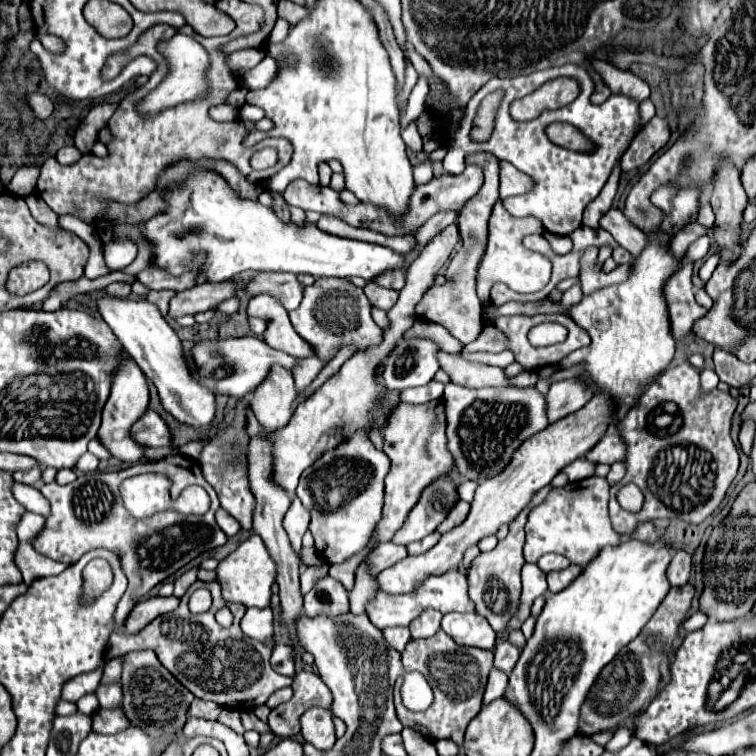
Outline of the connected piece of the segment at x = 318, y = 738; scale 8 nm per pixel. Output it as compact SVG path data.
M309 708L301 716L301 736L317 750L329 750L335 744L333 714L325 708Z

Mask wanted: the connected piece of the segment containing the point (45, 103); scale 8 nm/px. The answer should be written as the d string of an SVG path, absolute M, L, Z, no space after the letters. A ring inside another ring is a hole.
M33 92L31 96L27 96L25 102L33 110L35 118L49 118L51 112L53 112L53 102L45 94L41 94L41 92Z

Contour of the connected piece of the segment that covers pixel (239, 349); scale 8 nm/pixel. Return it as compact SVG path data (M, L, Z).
M247 336L247 338L219 338L219 340L201 340L191 348L195 366L197 366L197 382L211 390L215 396L217 394L227 394L227 396L243 396L253 392L261 380L265 380L269 366L271 364L281 364L285 368L293 368L297 358L277 352L269 348L261 338L257 336Z

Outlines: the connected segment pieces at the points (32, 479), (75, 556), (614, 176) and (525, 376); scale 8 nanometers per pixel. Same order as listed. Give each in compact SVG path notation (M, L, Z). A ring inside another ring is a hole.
M33 468L33 470L29 470L29 472L15 472L13 474L13 478L17 480L17 482L23 482L23 484L29 484L29 486L37 486L37 482L41 480L41 468Z
M173 454L157 462L139 462L131 468L119 470L119 472L89 472L81 474L75 482L67 486L59 486L57 482L45 484L41 492L51 502L51 516L47 518L47 524L39 538L35 540L35 548L49 556L51 560L73 564L81 558L81 554L93 550L93 548L105 548L115 552L121 558L121 564L125 568L125 576L129 580L129 586L125 590L125 596L117 604L115 622L119 628L123 628L125 618L129 616L131 608L139 602L139 598L147 596L149 590L165 580L167 576L175 574L179 568L189 564L199 554L211 552L217 546L223 546L227 542L227 536L215 522L215 510L219 508L219 498L215 490L207 484L207 480L201 474L199 462L189 460L189 456ZM143 472L163 472L171 478L171 496L179 496L183 488L197 484L207 490L211 496L211 506L203 516L183 516L177 510L163 510L149 518L133 518L121 502L119 484L133 476Z
M617 164L617 166L613 168L613 172L611 172L607 184L603 186L601 194L599 194L595 200L591 200L591 202L587 204L587 208L585 208L585 212L583 212L583 224L585 224L585 226L599 228L599 220L601 220L601 216L611 208L613 196L615 196L615 192L617 192L619 176L621 176L621 168L619 168L619 164Z
M524 371L518 374L516 377L510 378L510 383L516 387L529 387L535 386L539 380L539 375L535 371Z

